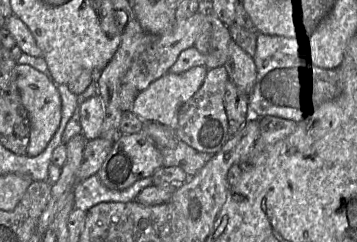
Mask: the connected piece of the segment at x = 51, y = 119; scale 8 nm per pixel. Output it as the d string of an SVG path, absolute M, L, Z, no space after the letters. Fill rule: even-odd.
M18 64L16 73L21 100L30 119L30 139L27 155L34 157L44 151L60 125L62 117L61 97L56 83L30 65Z

